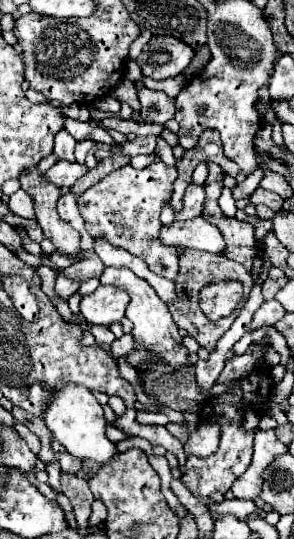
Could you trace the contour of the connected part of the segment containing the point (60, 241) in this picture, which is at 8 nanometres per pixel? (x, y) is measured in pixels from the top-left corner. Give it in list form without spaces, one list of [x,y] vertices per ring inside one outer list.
[[[31,166],[29,170],[25,170],[19,176],[19,182],[21,182],[21,188],[35,202],[37,222],[39,222],[45,238],[49,238],[57,246],[59,252],[79,254],[81,246],[79,246],[77,230],[73,230],[57,214],[57,200],[61,196],[61,190],[57,186],[53,186],[51,182],[47,182],[37,166]]]

